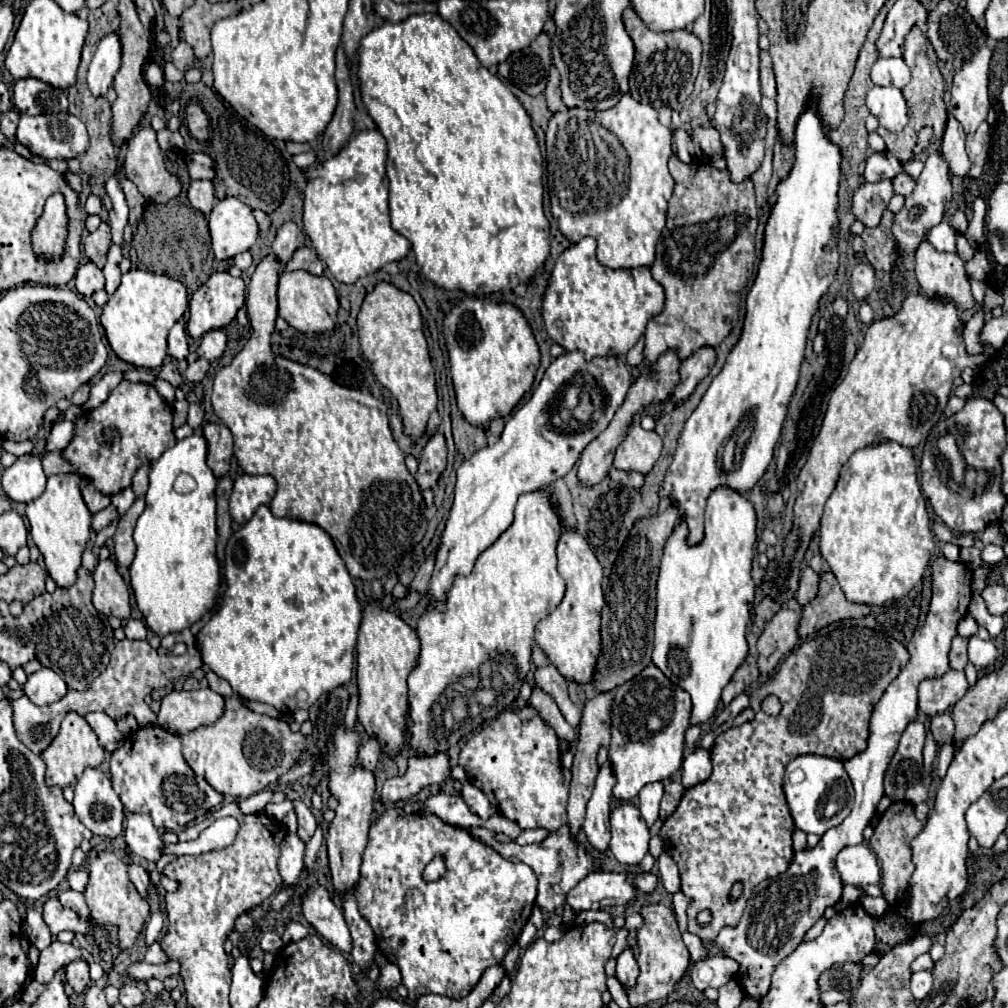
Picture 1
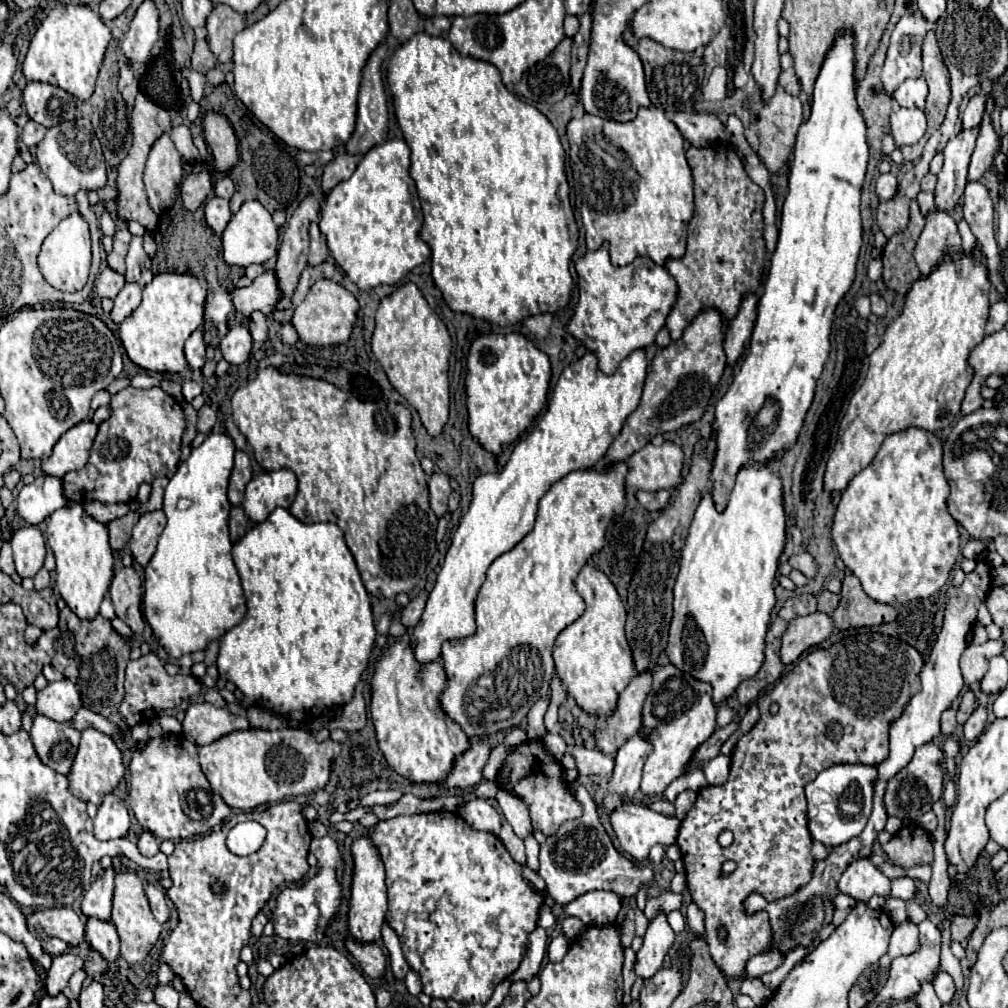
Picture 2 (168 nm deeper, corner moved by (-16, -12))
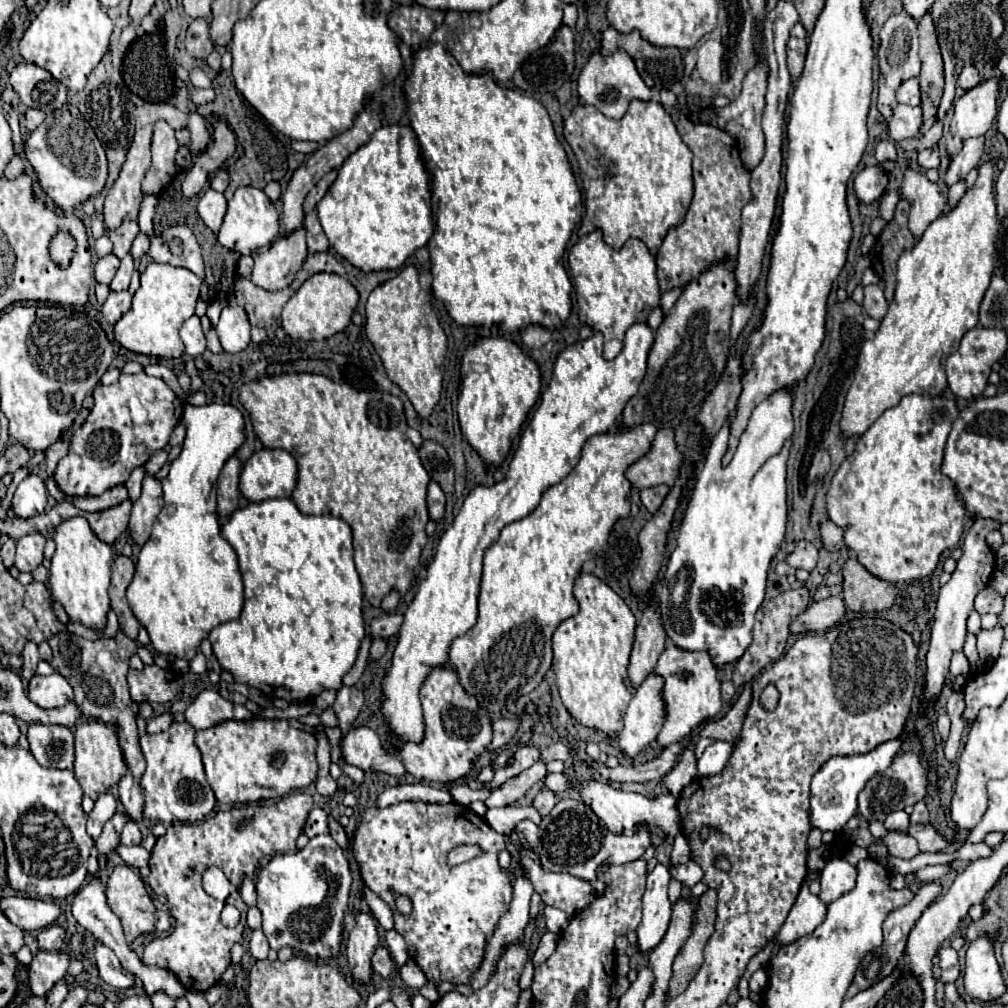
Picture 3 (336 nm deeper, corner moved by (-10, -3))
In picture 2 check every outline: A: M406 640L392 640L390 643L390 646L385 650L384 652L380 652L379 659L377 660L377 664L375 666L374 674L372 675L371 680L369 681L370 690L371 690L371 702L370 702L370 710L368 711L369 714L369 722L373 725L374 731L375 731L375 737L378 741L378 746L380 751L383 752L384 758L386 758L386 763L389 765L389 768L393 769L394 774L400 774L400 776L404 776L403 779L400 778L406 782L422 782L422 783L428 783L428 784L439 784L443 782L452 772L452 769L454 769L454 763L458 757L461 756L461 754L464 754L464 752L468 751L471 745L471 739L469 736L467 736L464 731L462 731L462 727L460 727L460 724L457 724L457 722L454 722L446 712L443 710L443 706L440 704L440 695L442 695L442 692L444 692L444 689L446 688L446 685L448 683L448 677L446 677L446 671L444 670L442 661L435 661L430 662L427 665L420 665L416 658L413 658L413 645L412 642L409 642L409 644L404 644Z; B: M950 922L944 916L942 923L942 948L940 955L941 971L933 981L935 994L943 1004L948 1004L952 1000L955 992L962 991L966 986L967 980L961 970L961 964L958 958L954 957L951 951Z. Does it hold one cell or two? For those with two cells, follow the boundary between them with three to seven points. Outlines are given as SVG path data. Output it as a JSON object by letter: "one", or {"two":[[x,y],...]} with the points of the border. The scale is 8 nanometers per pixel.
{"A":"one","B":{"two":[[941,971],[945,971],[951,977],[957,990]]}}

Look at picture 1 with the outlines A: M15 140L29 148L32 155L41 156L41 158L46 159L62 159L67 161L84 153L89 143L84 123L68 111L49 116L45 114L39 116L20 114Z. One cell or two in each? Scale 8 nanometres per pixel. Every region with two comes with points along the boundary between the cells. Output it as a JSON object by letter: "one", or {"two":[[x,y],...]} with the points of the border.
{"A":"one"}

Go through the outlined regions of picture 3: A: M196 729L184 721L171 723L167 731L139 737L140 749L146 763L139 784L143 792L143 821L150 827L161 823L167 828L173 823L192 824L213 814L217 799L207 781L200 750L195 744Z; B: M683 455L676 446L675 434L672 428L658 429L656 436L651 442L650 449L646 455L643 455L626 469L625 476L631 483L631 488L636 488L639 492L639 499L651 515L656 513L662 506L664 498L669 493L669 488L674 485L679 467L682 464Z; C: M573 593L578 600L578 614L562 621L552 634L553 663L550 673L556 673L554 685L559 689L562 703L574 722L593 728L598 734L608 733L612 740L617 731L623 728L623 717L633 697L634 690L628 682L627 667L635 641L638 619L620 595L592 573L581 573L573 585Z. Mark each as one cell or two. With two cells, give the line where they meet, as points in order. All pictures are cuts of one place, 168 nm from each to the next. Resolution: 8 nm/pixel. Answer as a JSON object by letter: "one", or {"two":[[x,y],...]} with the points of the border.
{"A":"one","B":{"two":[[668,488],[665,484],[661,483],[647,486],[638,491]]},"C":"one"}

